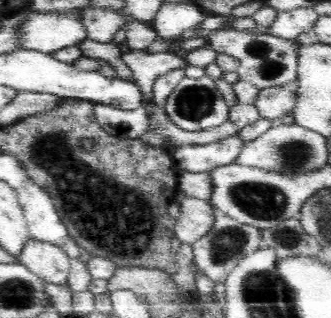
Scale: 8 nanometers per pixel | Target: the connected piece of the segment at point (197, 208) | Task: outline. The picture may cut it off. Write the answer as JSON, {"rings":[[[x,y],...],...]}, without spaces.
{"rings":[[[180,191],[175,194],[174,200],[180,204],[180,217],[174,221],[175,235],[182,243],[192,245],[210,233],[216,223],[214,210],[208,200],[191,197]]]}

